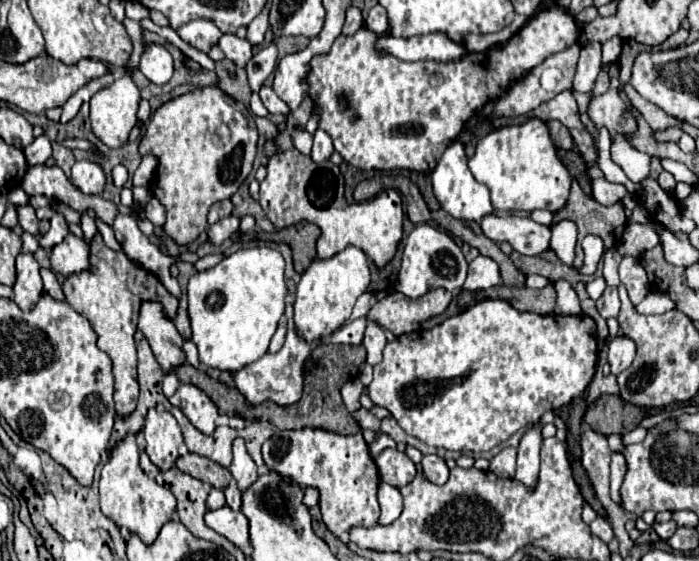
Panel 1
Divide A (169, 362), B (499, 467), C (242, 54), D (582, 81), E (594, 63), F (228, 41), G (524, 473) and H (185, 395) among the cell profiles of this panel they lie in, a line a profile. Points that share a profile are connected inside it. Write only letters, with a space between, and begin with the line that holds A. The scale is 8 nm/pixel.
A
B
C F
D E
G
H

